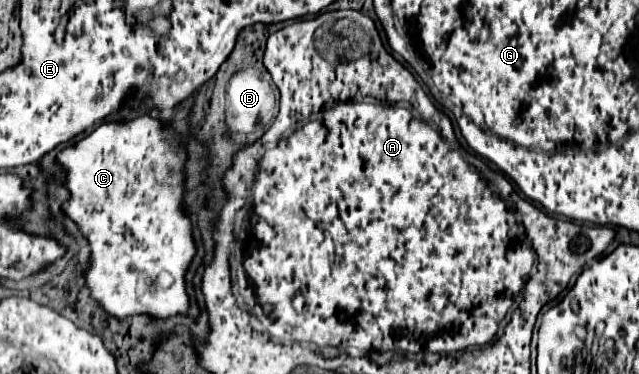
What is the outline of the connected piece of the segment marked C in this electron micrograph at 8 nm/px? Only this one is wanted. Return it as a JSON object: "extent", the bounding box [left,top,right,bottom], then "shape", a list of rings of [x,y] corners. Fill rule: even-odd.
{"extent":[59,115,195,317],"shape":[[[149,115],[137,117],[133,121],[127,123],[105,123],[101,127],[95,129],[93,135],[87,135],[85,139],[81,139],[77,145],[67,147],[59,153],[59,161],[67,167],[69,171],[69,179],[67,179],[67,189],[71,193],[69,201],[63,205],[63,211],[77,223],[77,227],[81,229],[81,233],[89,239],[91,245],[91,269],[87,271],[87,287],[91,289],[91,297],[113,317],[131,317],[131,315],[141,315],[147,313],[151,317],[171,317],[177,313],[187,313],[189,309],[189,297],[185,291],[185,271],[195,255],[195,245],[193,245],[193,237],[191,237],[191,221],[185,217],[183,209],[181,209],[181,197],[183,197],[183,171],[185,162],[187,161],[186,151],[179,149],[179,141],[171,139],[171,129],[163,129],[163,125],[157,119],[151,119]]]}

